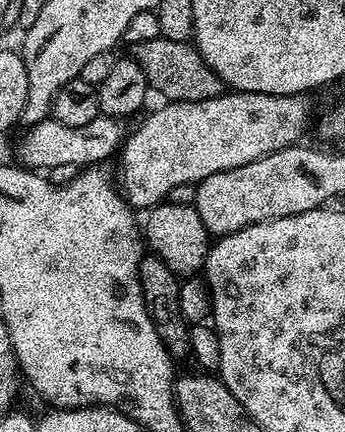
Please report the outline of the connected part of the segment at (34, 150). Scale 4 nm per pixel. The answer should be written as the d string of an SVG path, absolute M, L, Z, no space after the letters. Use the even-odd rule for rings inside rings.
M51 117L43 119L41 123L31 124L27 128L28 132L20 139L20 144L16 147L16 155L21 164L28 169L44 169L40 167L76 167L72 169L83 169L89 165L103 164L103 159L110 155L115 156L122 143L122 134L120 135L121 124L117 120L101 117L90 121L90 125L81 127L71 127L62 125L57 119Z

